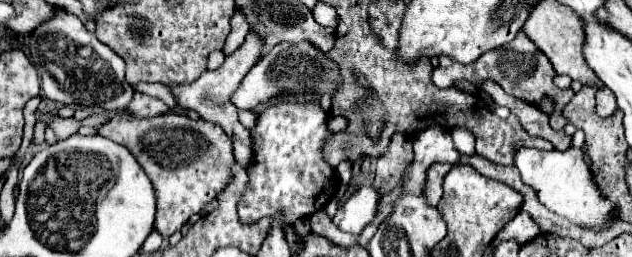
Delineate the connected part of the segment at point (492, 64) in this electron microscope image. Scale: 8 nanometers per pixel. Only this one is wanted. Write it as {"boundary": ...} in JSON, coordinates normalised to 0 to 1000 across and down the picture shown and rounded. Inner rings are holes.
{"boundary":[[[823,121],[807,167],[766,206],[756,237],[750,237],[744,253],[725,253],[725,245],[712,237],[709,222],[696,222],[696,245],[684,284],[684,315],[687,315],[690,339],[706,346],[706,339],[715,339],[722,315],[731,315],[731,307],[753,331],[753,339],[759,339],[763,315],[775,307],[775,315],[788,323],[801,362],[807,362],[807,370],[813,370],[813,377],[820,377],[820,385],[826,385],[839,409],[854,409],[854,385],[870,377],[870,385],[877,385],[873,393],[877,432],[870,440],[870,494],[877,510],[886,510],[899,479],[896,455],[889,447],[889,416],[905,385],[905,354],[883,346],[873,323],[877,292],[880,292],[880,276],[877,276],[877,261],[870,261],[870,237],[864,230],[864,214],[858,214],[858,198]]]}

